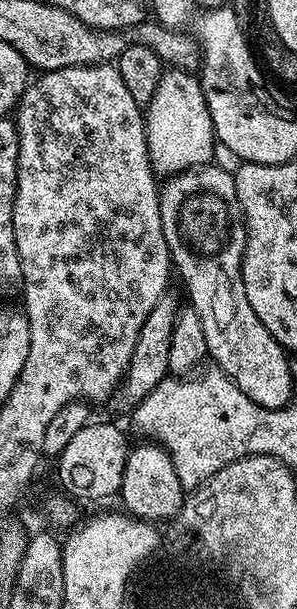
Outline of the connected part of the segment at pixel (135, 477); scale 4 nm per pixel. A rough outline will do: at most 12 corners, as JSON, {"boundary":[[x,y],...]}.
{"boundary":[[155,441],[126,457],[118,499],[153,525],[175,520],[186,488]]}

